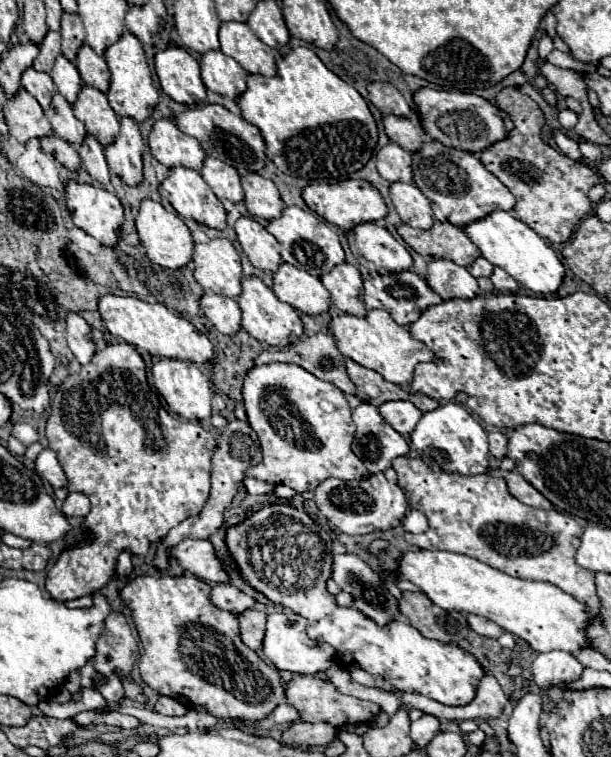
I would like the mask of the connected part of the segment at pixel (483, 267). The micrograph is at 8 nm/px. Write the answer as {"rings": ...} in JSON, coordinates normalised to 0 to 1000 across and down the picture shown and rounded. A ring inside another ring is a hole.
{"rings":[[[786,339],[786,342],[779,342],[769,353],[766,353],[766,358],[782,369],[782,366],[802,366],[802,361],[805,361],[805,355],[809,355],[809,350],[802,347],[802,345],[795,345],[792,339]]]}

